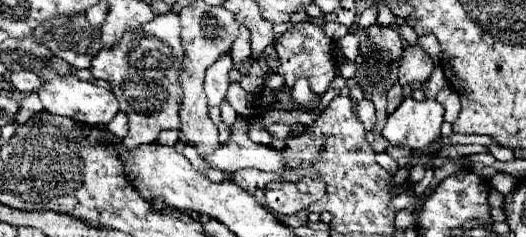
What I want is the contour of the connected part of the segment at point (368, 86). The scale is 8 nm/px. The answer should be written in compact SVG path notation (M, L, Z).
M374 23L368 29L356 29L358 37L360 37L360 55L356 57L354 65L356 65L356 81L358 87L362 89L364 97L370 99L376 107L378 113L378 121L374 131L380 133L380 129L386 123L386 93L390 91L390 87L398 81L398 69L400 69L400 61L402 61L402 51L404 51L404 39L398 33L396 27L388 27L388 25L380 25Z

